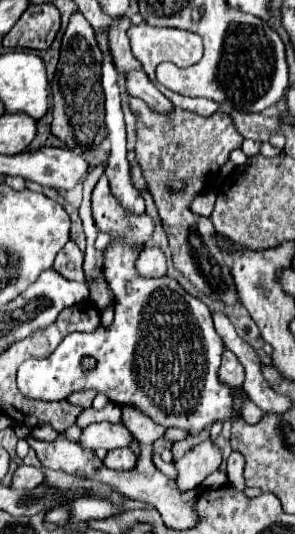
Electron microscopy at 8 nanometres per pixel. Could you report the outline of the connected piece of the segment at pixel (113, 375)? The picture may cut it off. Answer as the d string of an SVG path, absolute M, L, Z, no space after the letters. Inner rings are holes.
M105 174L93 188L91 196L93 220L101 232L111 232L111 242L107 244L103 258L103 274L109 288L115 294L115 320L109 328L99 328L95 332L73 332L63 338L63 342L55 348L55 352L47 358L25 360L17 370L17 386L25 398L33 400L65 400L69 394L79 390L97 390L105 394L117 406L131 406L143 414L147 414L159 426L173 426L187 430L191 434L199 434L201 430L209 428L213 422L231 420L233 414L233 396L231 388L225 386L217 378L217 370L221 366L223 342L215 332L213 318L209 308L199 300L187 294L175 280L171 278L141 278L135 272L135 260L139 256L139 248L149 242L153 232L153 220L143 216L125 214L123 208L117 204L109 190L109 182ZM89 354L97 358L97 368L83 374L81 358Z

